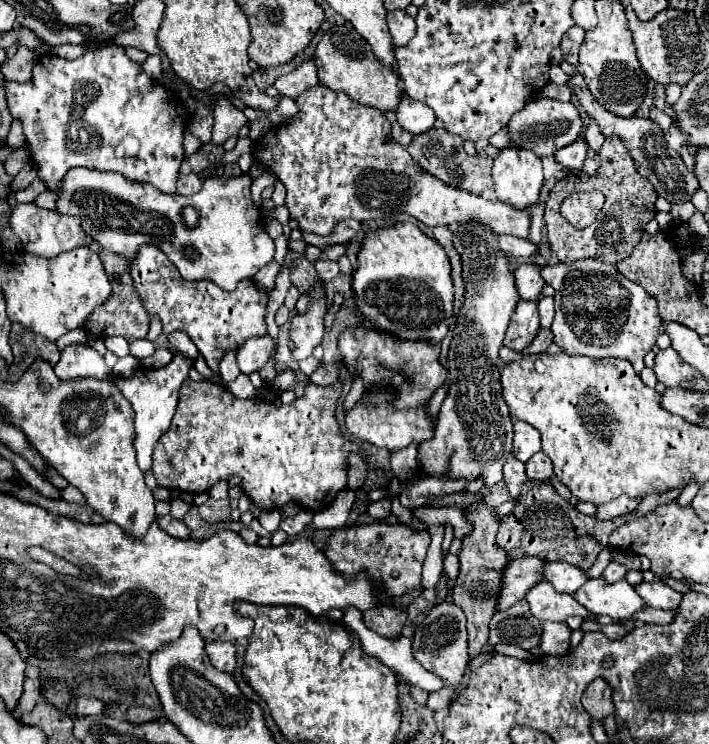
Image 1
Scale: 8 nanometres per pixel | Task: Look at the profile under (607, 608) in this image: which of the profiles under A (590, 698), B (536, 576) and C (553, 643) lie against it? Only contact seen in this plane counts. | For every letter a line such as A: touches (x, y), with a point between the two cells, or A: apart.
A: apart
B: apart
C: apart

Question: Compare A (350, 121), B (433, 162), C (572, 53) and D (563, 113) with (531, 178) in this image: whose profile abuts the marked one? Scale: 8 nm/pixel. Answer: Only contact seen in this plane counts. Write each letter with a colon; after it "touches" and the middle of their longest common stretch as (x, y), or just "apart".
A: touches (511, 206)
B: touches (491, 171)
C: apart
D: touches (528, 150)

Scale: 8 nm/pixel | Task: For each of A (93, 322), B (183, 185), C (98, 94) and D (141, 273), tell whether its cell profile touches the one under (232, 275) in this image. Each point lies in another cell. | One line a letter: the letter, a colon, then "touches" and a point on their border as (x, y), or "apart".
A: touches (116, 254)
B: touches (191, 194)
C: touches (114, 172)
D: touches (182, 276)

